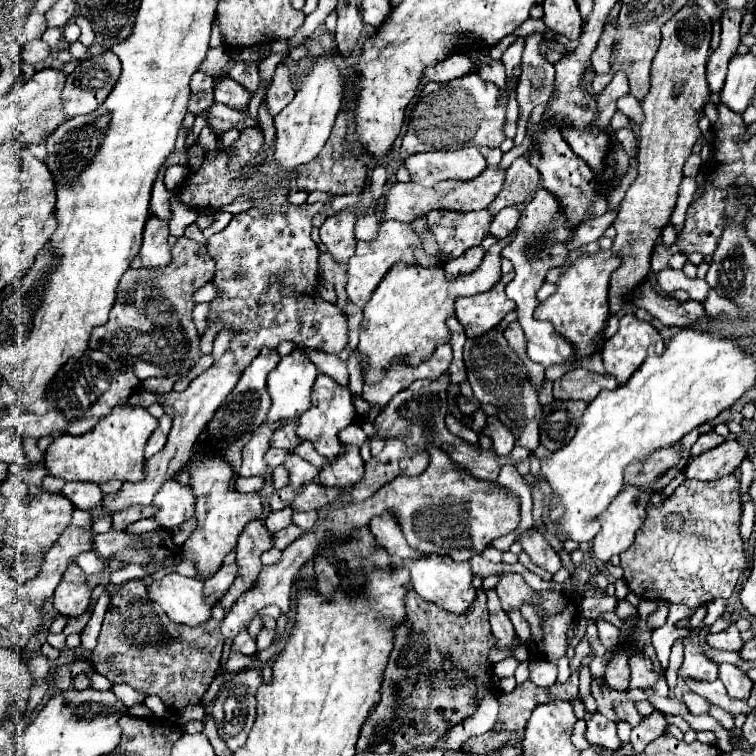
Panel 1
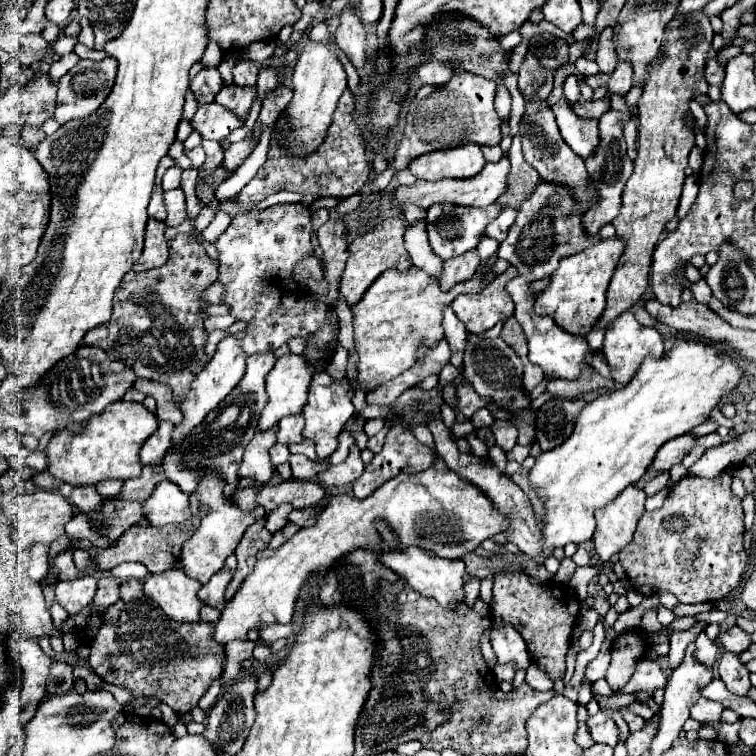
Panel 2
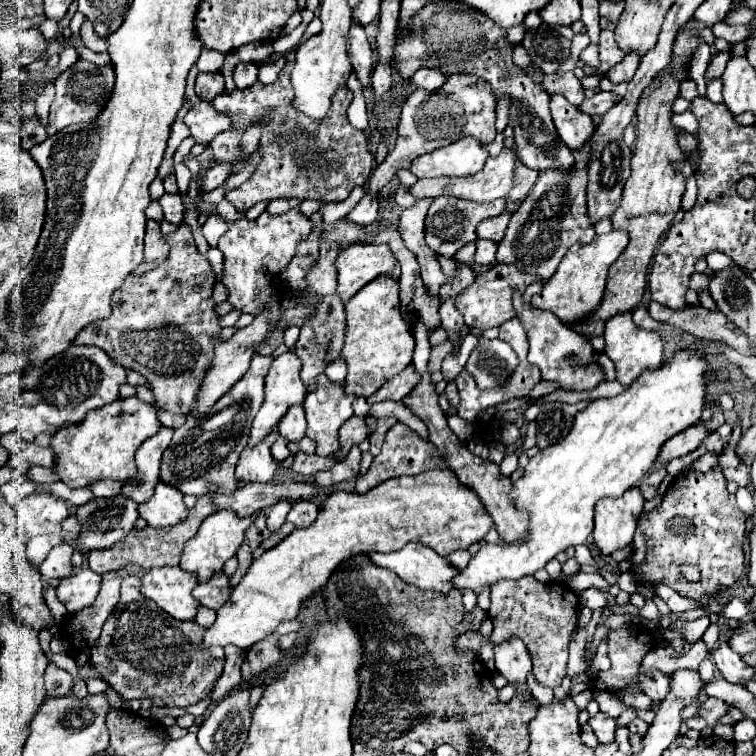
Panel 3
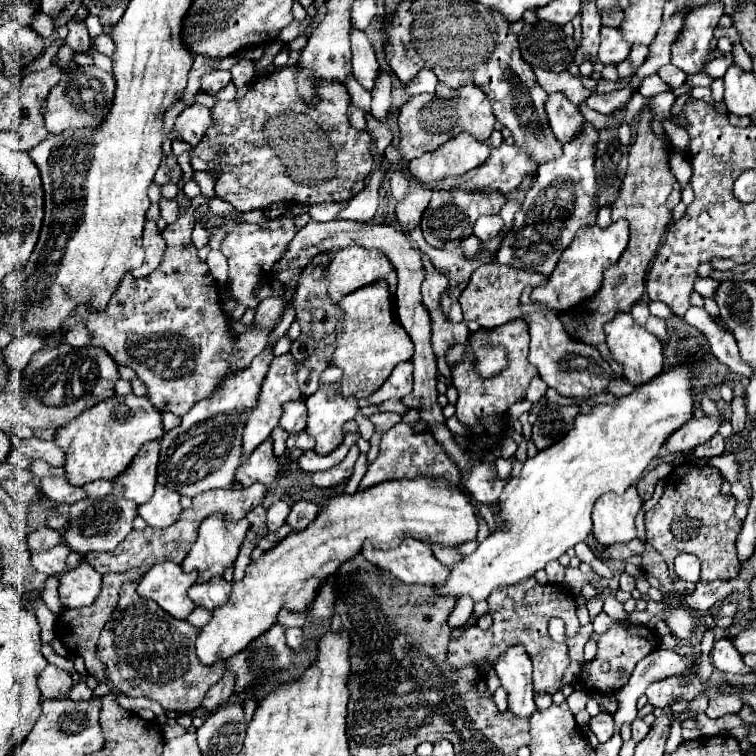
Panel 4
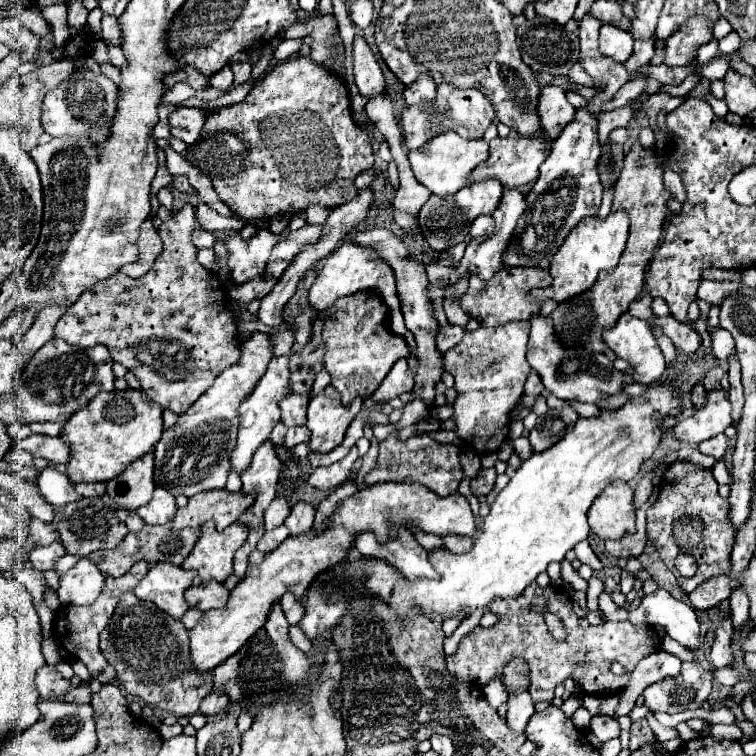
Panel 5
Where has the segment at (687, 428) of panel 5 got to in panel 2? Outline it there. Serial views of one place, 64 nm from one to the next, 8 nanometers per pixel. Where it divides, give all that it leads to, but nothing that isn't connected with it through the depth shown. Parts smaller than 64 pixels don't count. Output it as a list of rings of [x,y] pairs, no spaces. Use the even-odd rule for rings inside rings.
[[[684,434],[684,436],[678,436],[676,440],[670,440],[668,444],[664,444],[656,456],[654,456],[654,462],[650,466],[650,470],[654,474],[660,474],[660,472],[666,472],[670,470],[674,464],[680,464],[682,458],[688,454],[688,450],[694,446],[694,436],[692,434]]]

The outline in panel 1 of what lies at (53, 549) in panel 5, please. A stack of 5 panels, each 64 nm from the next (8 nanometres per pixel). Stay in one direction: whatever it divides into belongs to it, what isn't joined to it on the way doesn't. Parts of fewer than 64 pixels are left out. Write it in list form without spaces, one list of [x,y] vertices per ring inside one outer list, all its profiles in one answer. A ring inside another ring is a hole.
[[[70,564],[68,566],[68,572],[64,574],[64,580],[68,580],[68,582],[78,582],[78,584],[84,584],[84,582],[88,582],[88,576],[76,566],[76,564]]]

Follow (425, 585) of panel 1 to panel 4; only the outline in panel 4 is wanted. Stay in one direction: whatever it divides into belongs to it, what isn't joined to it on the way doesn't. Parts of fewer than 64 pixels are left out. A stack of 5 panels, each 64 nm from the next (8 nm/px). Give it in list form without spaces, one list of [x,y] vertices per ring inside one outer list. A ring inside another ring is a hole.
[[[404,540],[404,544],[394,550],[374,550],[370,544],[364,544],[362,554],[370,564],[388,570],[404,584],[442,586],[450,574],[450,570],[436,560],[430,546],[420,540]]]

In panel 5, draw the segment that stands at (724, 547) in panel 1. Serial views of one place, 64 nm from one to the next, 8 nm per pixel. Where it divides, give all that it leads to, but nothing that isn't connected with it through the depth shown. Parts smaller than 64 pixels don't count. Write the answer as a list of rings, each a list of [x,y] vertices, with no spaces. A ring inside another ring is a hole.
[[[676,462],[672,464],[660,488],[660,498],[652,508],[648,508],[648,538],[652,540],[654,548],[660,552],[664,564],[670,568],[672,574],[678,574],[674,568],[674,560],[678,554],[692,554],[698,560],[698,572],[694,578],[678,578],[678,586],[682,592],[690,594],[698,584],[706,582],[712,576],[728,574],[730,572],[730,554],[734,546],[734,526],[728,520],[730,504],[726,498],[718,494],[718,482],[712,476],[710,468],[696,466],[692,462]]]

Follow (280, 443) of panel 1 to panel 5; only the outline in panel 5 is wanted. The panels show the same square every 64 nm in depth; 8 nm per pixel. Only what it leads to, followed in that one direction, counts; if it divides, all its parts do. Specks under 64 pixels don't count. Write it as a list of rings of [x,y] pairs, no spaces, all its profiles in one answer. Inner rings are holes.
[[[292,394],[286,400],[280,402],[282,410],[282,424],[286,428],[292,426],[304,426],[306,424],[306,406],[308,406],[308,396],[304,394]]]

